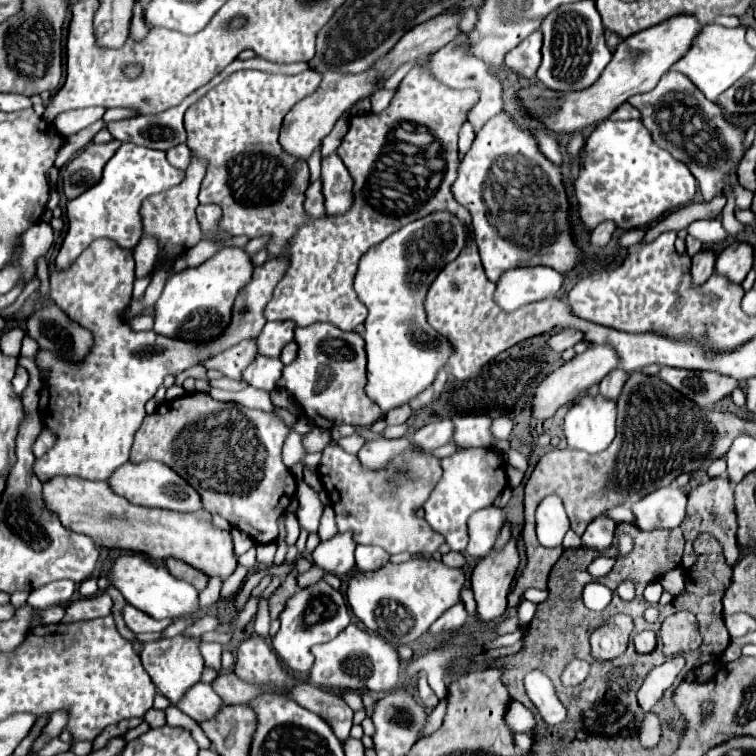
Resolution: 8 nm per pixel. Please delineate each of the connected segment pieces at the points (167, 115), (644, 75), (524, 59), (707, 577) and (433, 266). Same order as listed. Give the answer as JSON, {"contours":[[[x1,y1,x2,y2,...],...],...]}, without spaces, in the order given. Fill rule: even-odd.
{"contours":[[[202,86,194,94,190,94,182,104,160,114,134,116,134,118,126,118,120,122,110,122,108,130,120,142,134,142,146,148,168,150,172,146,186,142,186,130,182,126,184,112,190,104,202,98,208,90,210,90,208,86]],[[692,14,672,16,652,28,646,28,642,32,636,32,636,34,624,38,618,44,618,48,616,48,610,64,602,72,600,80,596,84,592,84,590,88,586,88,582,92,554,92,544,86,532,86,532,88,520,92,520,100,534,118,542,120,554,132,584,130,592,124,606,120,630,96,650,92,658,84,660,76,666,74,670,70,670,66,674,66,688,52,688,48,692,46,696,36,704,30,704,26,706,24,696,20,696,16,692,16]],[[532,32,524,42,520,42,516,48,512,48,508,54,506,54,506,66,526,78,532,78,540,66,540,60,542,60,542,54,540,54,540,48,542,48,542,32]],[[700,536,698,542,694,542,694,554,696,554,696,562,688,572,686,588,680,596,676,596,676,608,678,610,690,610,692,614,696,614,700,630,702,630,702,638,704,638,702,646,696,652,686,654,686,670,688,672,702,666,704,662,720,662,728,644,730,644,730,636,728,636,728,630,726,630,724,620,722,620,722,596,730,584,732,566,726,564,722,548,714,536,710,536,710,538],[706,540,710,544,704,544]],[[444,210,410,222,360,259,354,288,368,308,364,330,368,354,366,394,384,414,424,392,452,356,452,344,426,322,420,290,428,290,438,272,456,260,466,238,464,224]]]}

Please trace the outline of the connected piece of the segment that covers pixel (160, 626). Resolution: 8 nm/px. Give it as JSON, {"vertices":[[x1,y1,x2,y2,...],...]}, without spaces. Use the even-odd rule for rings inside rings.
{"vertices":[[126,604,126,606,122,608,122,616,124,616,126,626,128,626,134,634,138,634,138,632,162,632,162,630,170,624,170,620,154,620,152,616,140,612,138,608,134,608,134,606,130,606,130,604]]}

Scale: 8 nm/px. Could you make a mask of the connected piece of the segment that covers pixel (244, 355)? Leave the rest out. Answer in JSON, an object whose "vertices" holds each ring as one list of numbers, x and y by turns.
{"vertices":[[244,340,236,346,232,346,230,350,206,360,204,366,218,370,232,380,244,382,242,372,244,372,244,368,248,368,248,364,252,364,254,358,256,358,256,340]]}

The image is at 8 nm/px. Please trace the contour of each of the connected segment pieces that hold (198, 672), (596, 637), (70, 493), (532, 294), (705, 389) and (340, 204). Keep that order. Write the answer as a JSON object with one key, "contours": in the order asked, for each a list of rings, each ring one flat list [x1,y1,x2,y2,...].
{"contours":[[[184,636,146,642,140,648,140,658,142,658,142,664,144,664,146,672,150,674,152,682,156,684,156,690,162,696,166,696,170,700,170,704,178,704,178,700,182,700,182,696,188,692,188,688,198,684,202,678,204,658,198,650,198,644,194,640,186,640]],[[616,614,612,620,596,628,590,636,592,656,598,660,612,660,626,650,628,638,634,630,634,622,626,614]],[[64,478,44,482,44,502,46,506,60,516,60,522,80,534,94,538,98,546,132,550,148,554,154,560,164,556,174,556,186,564,202,570,204,574,228,578,236,570,236,556,232,550,230,532,216,530,210,522,208,512,172,512,160,508,144,508,130,504,126,498,112,492,108,482,90,482,84,478]],[[528,266,504,272,496,282,496,304,512,312,524,304,546,300,558,294,564,284,564,276,548,266]],[[662,368,658,374,666,384,676,388,680,394,694,400,700,408,714,406,718,400,728,396,738,384,730,376,708,372,708,370,682,370,682,368]],[[336,152,322,158,322,182,326,214,334,216,346,212,352,204,352,176,346,172,346,166]]]}

